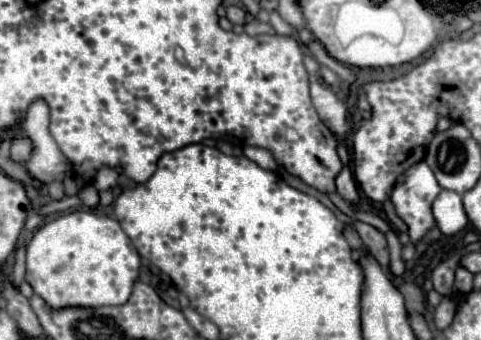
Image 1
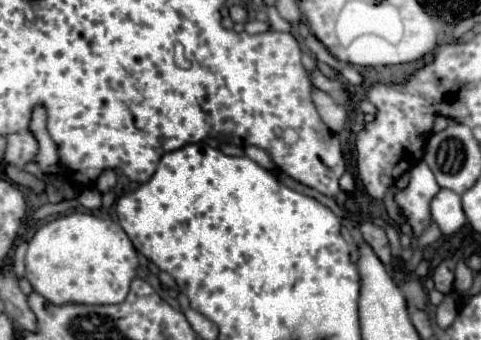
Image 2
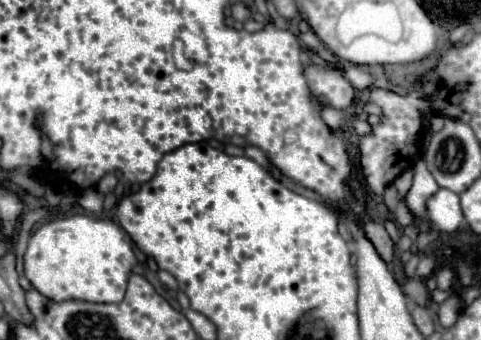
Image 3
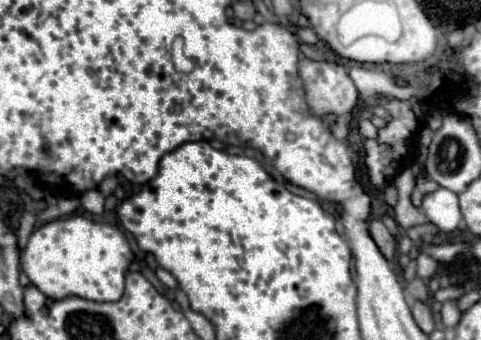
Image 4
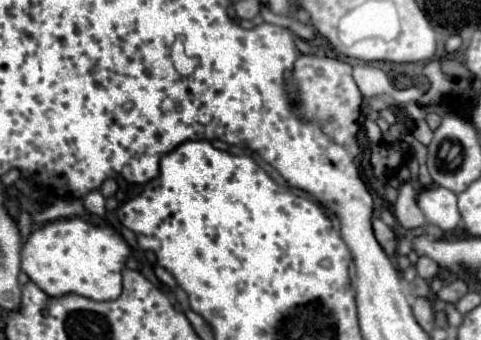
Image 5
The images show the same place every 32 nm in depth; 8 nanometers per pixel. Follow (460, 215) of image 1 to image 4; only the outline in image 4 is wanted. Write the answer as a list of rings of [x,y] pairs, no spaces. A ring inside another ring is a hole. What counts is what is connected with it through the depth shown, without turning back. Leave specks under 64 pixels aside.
[[[438,188],[422,198],[420,204],[422,212],[426,214],[428,222],[436,224],[442,232],[452,232],[458,228],[462,220],[462,212],[458,206],[458,196],[448,192],[446,188]]]

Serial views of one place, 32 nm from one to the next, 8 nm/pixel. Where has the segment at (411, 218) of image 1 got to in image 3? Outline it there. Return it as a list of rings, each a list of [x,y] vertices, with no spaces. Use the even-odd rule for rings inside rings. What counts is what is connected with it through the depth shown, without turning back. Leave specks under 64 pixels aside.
[[[418,160],[414,166],[414,184],[406,196],[410,210],[418,216],[424,216],[424,200],[428,200],[428,196],[432,196],[432,192],[436,192],[438,188],[440,186],[436,184],[436,180],[432,180],[432,174],[428,172],[424,160]]]

